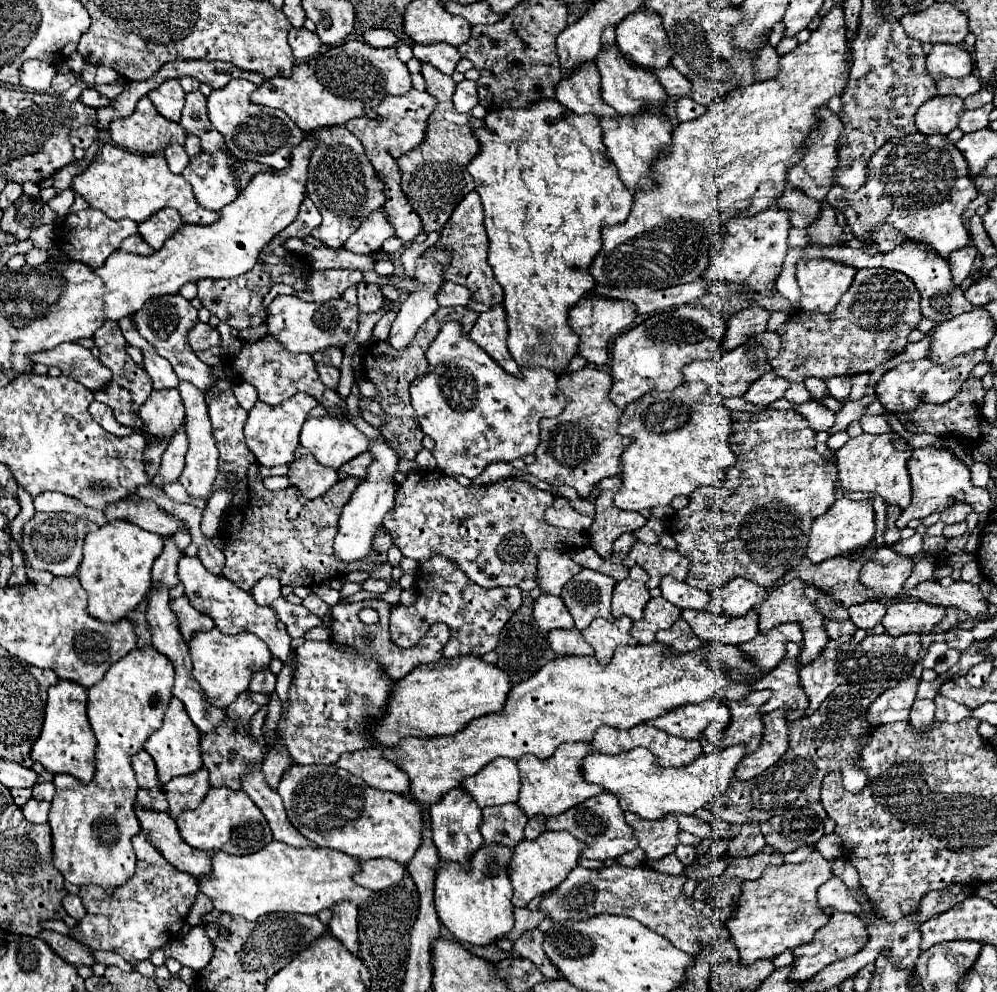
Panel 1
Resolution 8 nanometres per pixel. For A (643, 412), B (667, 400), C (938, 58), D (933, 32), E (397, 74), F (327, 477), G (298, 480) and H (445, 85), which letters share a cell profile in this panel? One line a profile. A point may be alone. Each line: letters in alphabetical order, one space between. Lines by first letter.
A B
C
D
E
F G
H

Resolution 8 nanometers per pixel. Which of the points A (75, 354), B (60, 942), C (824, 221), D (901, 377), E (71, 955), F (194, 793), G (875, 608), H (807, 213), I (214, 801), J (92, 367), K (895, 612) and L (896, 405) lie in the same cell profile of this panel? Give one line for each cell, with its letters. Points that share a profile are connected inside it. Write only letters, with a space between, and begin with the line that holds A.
A J
B E
C
D L
F
G
H
I
K

